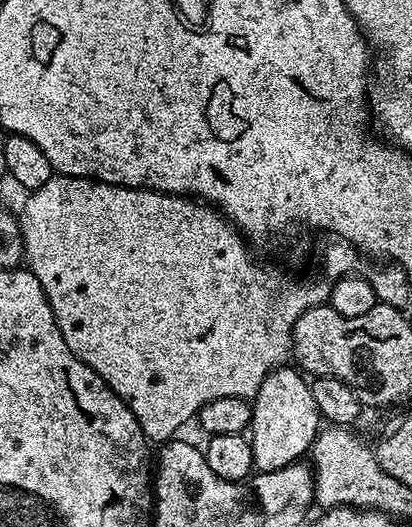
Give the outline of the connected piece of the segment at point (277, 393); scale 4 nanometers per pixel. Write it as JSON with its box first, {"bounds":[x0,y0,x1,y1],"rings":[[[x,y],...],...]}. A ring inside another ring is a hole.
{"bounds":[248,365,322,473],"rings":[[[290,365],[279,366],[265,377],[257,395],[251,400],[248,440],[252,447],[254,468],[270,473],[295,464],[313,446],[322,420],[307,378]]]}

